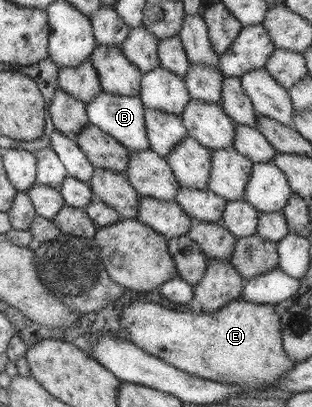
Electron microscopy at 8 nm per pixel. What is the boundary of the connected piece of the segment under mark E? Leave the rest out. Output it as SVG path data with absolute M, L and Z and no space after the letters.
M241 298L206 313L198 309L177 311L143 299L125 306L119 322L121 334L139 348L205 380L263 390L295 366L283 348L282 326L272 304L255 304Z

